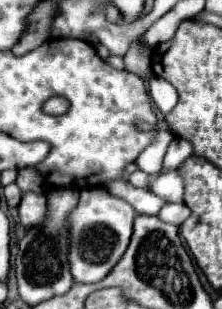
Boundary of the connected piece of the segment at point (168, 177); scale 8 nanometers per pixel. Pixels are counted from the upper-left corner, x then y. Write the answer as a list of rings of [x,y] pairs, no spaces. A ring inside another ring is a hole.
[[[174,170],[174,172],[158,176],[152,182],[150,190],[154,194],[158,194],[160,198],[164,198],[166,202],[180,202],[180,198],[182,198],[182,180],[180,180],[178,172]]]

